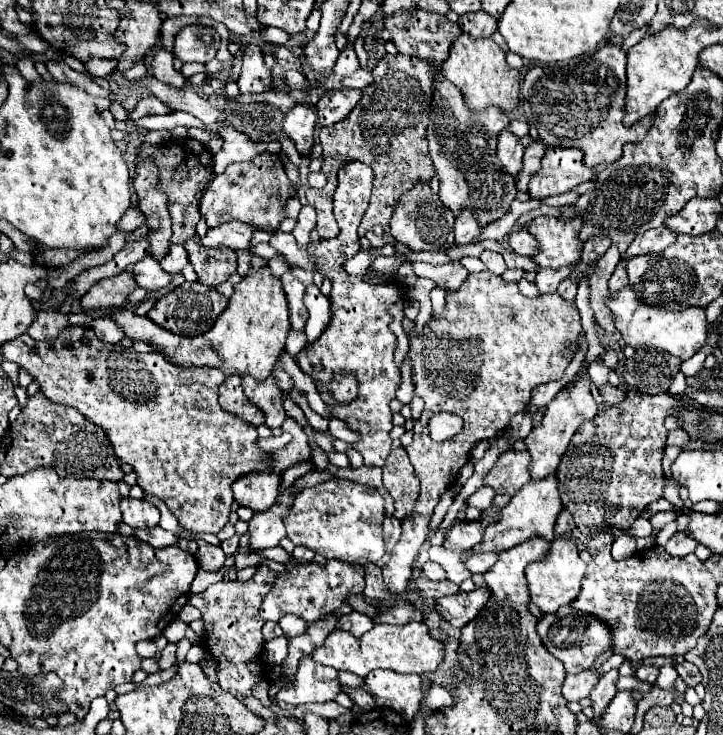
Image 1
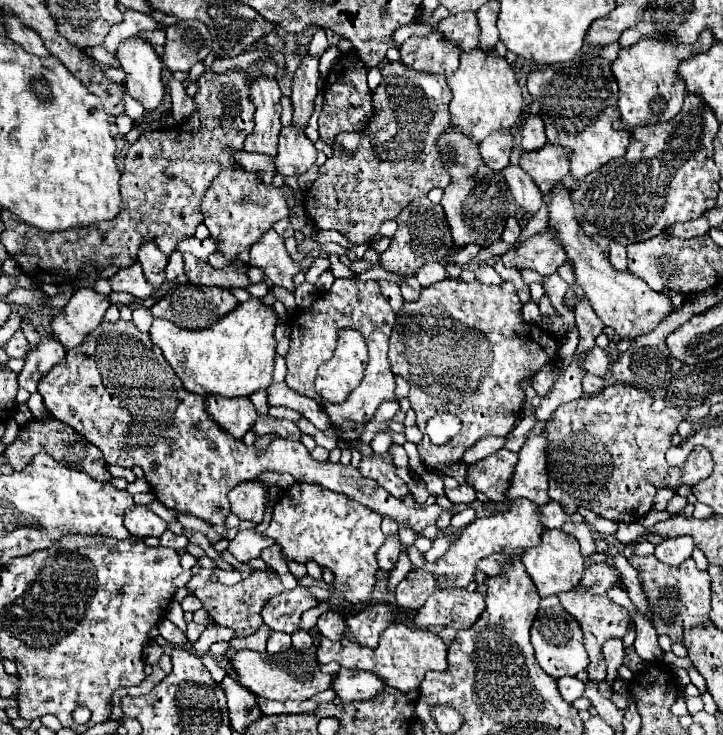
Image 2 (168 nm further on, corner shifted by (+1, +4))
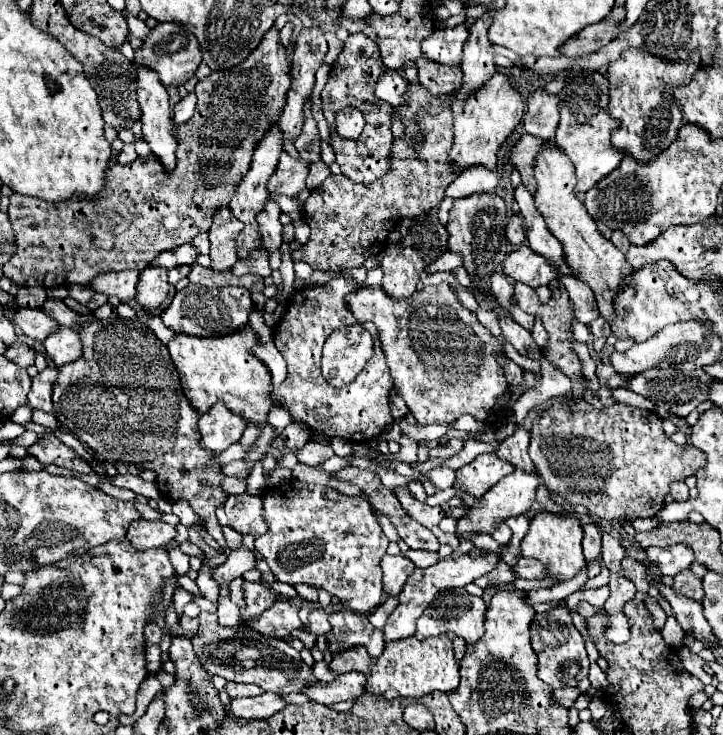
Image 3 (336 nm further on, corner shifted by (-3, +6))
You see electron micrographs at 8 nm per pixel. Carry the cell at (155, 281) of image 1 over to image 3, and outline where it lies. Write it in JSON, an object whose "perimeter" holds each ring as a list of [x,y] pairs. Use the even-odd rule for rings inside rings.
{"perimeter":[[[108,271],[104,275],[96,275],[88,283],[88,287],[94,293],[102,293],[106,297],[116,295],[122,303],[128,303],[130,299],[134,299],[138,275],[138,271]]]}

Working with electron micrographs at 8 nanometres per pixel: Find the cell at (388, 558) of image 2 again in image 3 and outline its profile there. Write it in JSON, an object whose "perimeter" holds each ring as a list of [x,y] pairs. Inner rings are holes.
{"perimeter":[[[384,555],[380,567],[384,571],[384,591],[390,597],[398,597],[408,575],[412,575],[416,569],[414,563],[404,555]]]}

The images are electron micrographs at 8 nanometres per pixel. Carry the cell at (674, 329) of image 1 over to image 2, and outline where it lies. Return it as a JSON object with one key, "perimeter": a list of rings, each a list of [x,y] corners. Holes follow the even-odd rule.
{"perimeter":[[[560,183],[552,191],[552,203],[550,203],[550,227],[556,229],[556,239],[566,249],[568,261],[574,265],[574,275],[578,285],[582,287],[584,295],[592,303],[594,311],[602,319],[606,327],[612,327],[622,339],[636,339],[640,335],[650,333],[650,329],[656,329],[658,323],[662,323],[670,313],[674,313],[674,305],[670,305],[670,299],[662,293],[652,291],[640,277],[634,277],[632,273],[616,271],[608,259],[604,259],[602,249],[592,243],[590,237],[584,235],[578,221],[574,219],[570,193]]]}

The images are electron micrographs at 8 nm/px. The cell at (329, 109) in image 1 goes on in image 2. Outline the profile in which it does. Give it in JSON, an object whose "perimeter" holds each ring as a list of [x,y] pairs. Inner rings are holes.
{"perimeter":[[[344,53],[334,67],[330,69],[326,83],[324,83],[324,107],[318,119],[318,127],[320,127],[320,139],[324,143],[332,143],[334,137],[340,131],[362,131],[366,127],[366,121],[372,117],[374,109],[372,109],[372,93],[366,85],[366,65],[364,61],[356,55],[356,53]]]}

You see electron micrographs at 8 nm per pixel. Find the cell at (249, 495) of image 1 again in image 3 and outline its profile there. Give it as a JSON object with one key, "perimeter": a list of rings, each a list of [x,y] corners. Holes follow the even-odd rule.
{"perimeter":[[[246,493],[230,495],[224,503],[224,509],[228,515],[228,525],[234,531],[242,535],[254,535],[254,537],[260,537],[266,533],[260,497],[250,497]]]}

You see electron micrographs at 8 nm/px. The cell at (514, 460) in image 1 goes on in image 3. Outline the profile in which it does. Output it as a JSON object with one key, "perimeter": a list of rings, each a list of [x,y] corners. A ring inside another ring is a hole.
{"perimeter":[[[494,453],[478,455],[468,465],[460,467],[456,471],[454,487],[458,487],[462,493],[472,497],[482,497],[494,483],[498,483],[502,477],[510,475],[514,467],[502,459],[498,459]]]}

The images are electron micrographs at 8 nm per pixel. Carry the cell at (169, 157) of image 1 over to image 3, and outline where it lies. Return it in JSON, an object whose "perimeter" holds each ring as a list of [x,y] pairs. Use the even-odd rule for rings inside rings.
{"perimeter":[[[268,29],[266,35],[262,37],[260,45],[250,53],[250,57],[246,61],[242,61],[240,65],[226,69],[226,71],[214,71],[210,73],[206,79],[196,83],[196,113],[190,121],[178,125],[178,151],[176,151],[176,169],[174,173],[166,175],[160,161],[152,155],[146,159],[136,159],[130,165],[110,165],[106,169],[106,187],[102,187],[102,191],[98,193],[98,199],[70,199],[70,203],[60,203],[58,207],[54,207],[54,203],[46,203],[44,199],[30,199],[26,195],[18,195],[14,193],[10,197],[10,207],[8,207],[8,215],[10,215],[10,223],[14,227],[14,235],[16,235],[16,243],[18,243],[18,251],[12,255],[12,259],[8,263],[4,263],[4,277],[8,277],[12,281],[12,285],[16,287],[42,287],[42,289],[50,289],[50,287],[58,287],[58,285],[88,285],[96,275],[106,273],[106,271],[124,271],[124,269],[136,269],[142,271],[144,267],[148,267],[148,263],[160,255],[162,251],[180,247],[184,243],[190,243],[198,233],[204,233],[210,229],[212,225],[212,217],[220,207],[228,207],[234,189],[238,187],[238,183],[242,181],[242,177],[246,175],[246,171],[250,169],[250,155],[254,153],[254,147],[258,143],[258,139],[262,139],[262,135],[266,135],[266,131],[270,131],[270,123],[278,123],[282,107],[286,105],[286,91],[290,89],[290,63],[286,57],[286,47],[280,41],[280,31],[278,29]]]}

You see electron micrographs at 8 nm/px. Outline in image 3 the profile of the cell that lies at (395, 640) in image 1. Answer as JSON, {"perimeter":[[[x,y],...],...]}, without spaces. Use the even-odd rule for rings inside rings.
{"perimeter":[[[448,635],[430,637],[426,641],[418,641],[416,637],[390,641],[390,643],[386,643],[382,655],[376,659],[372,659],[364,647],[356,647],[352,651],[342,651],[342,653],[334,655],[334,659],[330,663],[330,671],[334,675],[342,675],[342,673],[350,673],[350,671],[358,671],[358,673],[366,675],[366,691],[380,695],[382,699],[388,699],[388,701],[396,699],[396,697],[418,699],[432,691],[450,693],[460,683],[458,663],[454,659],[452,641],[448,639]]]}

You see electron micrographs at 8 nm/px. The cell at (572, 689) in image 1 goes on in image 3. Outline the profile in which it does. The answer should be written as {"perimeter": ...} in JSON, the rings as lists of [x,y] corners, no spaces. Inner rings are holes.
{"perimeter":[[[562,687],[562,689],[552,691],[552,695],[554,695],[554,701],[556,701],[560,707],[570,709],[570,705],[572,705],[572,703],[578,699],[580,691],[578,691],[576,687]]]}

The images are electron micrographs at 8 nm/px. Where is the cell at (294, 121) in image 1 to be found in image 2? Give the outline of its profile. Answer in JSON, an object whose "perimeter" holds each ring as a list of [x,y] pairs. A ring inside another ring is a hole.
{"perimeter":[[[288,125],[280,133],[276,171],[282,175],[302,175],[316,163],[316,147],[308,135],[296,125]]]}

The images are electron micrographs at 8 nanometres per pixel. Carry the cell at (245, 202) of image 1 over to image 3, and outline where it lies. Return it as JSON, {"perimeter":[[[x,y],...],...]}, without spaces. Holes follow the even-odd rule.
{"perimeter":[[[228,207],[216,211],[212,227],[208,231],[210,237],[210,269],[228,271],[236,261],[236,237],[240,233],[240,221],[234,219]]]}

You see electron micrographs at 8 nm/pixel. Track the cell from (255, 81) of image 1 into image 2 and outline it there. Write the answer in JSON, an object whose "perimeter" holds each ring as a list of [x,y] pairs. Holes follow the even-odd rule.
{"perimeter":[[[258,75],[250,83],[250,101],[256,107],[254,113],[254,131],[246,137],[244,149],[246,151],[258,151],[276,155],[278,151],[278,135],[280,135],[280,87],[276,79],[268,79],[264,75]]]}

